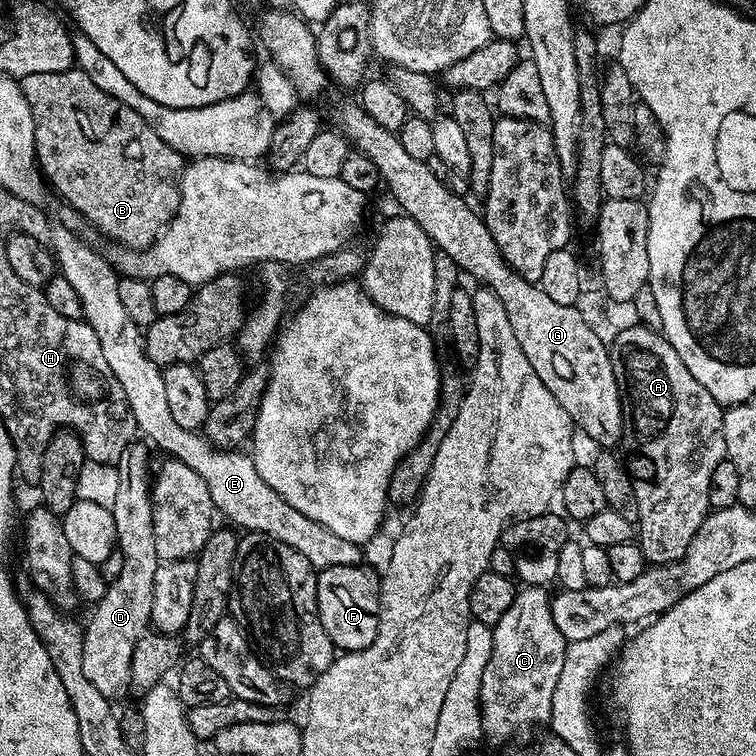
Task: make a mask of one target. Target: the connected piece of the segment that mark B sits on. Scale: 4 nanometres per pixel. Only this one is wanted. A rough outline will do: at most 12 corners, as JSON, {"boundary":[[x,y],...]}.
{"boundary":[[75,66],[19,85],[36,163],[113,245],[149,248],[186,163]]}

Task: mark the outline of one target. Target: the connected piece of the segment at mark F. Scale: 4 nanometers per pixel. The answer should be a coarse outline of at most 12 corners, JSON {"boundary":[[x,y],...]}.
{"boundary":[[316,573],[320,621],[341,653],[378,634],[381,573]]}

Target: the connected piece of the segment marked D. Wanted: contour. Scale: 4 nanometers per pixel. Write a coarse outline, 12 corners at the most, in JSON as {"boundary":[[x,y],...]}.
{"boundary":[[147,443],[119,458],[111,512],[122,570],[91,609],[82,668],[113,702],[149,631],[154,476]]}

